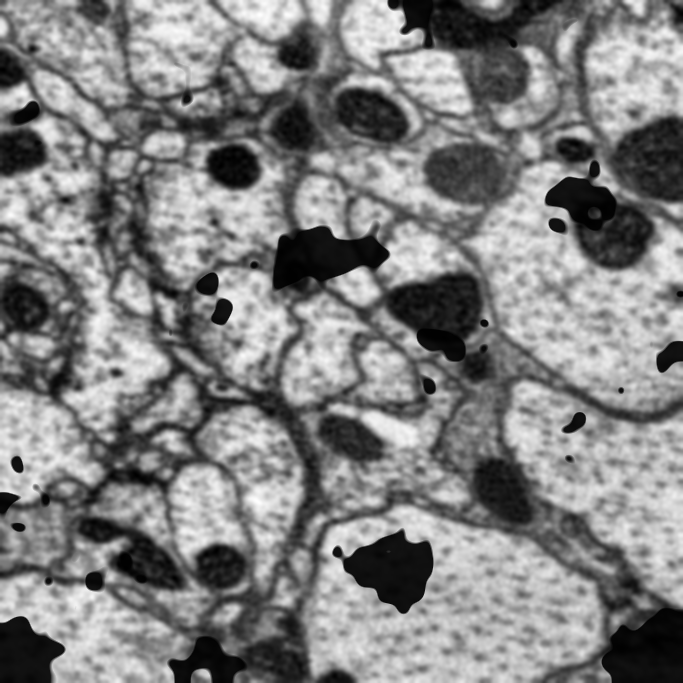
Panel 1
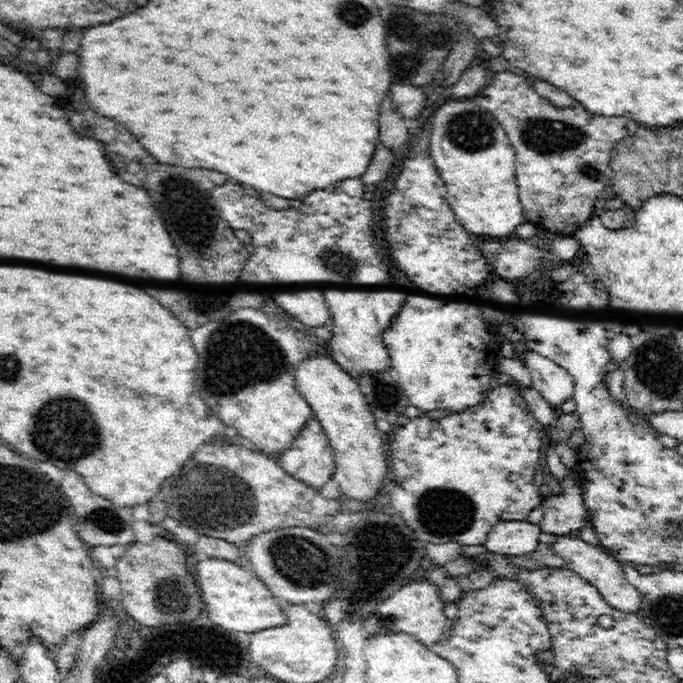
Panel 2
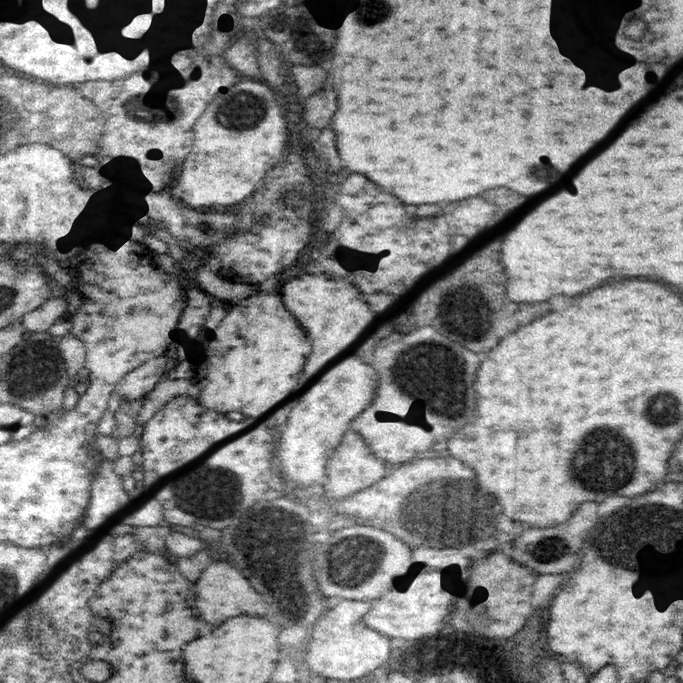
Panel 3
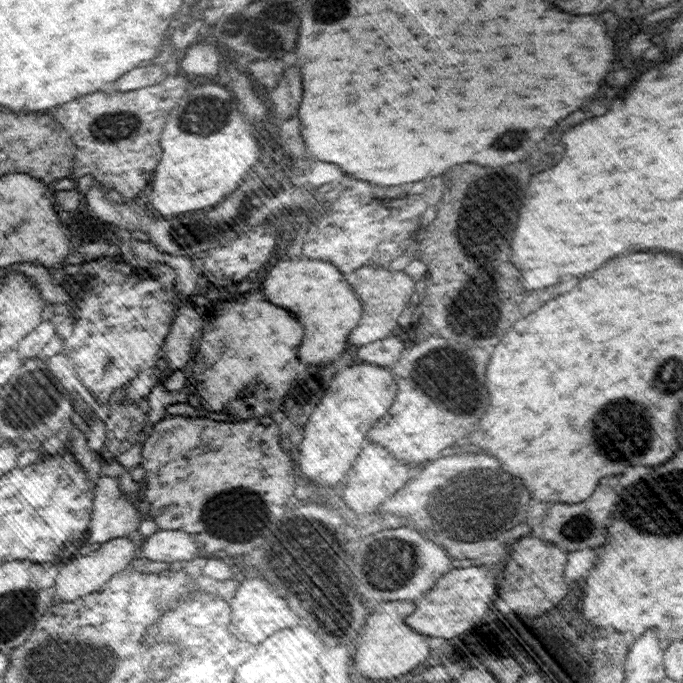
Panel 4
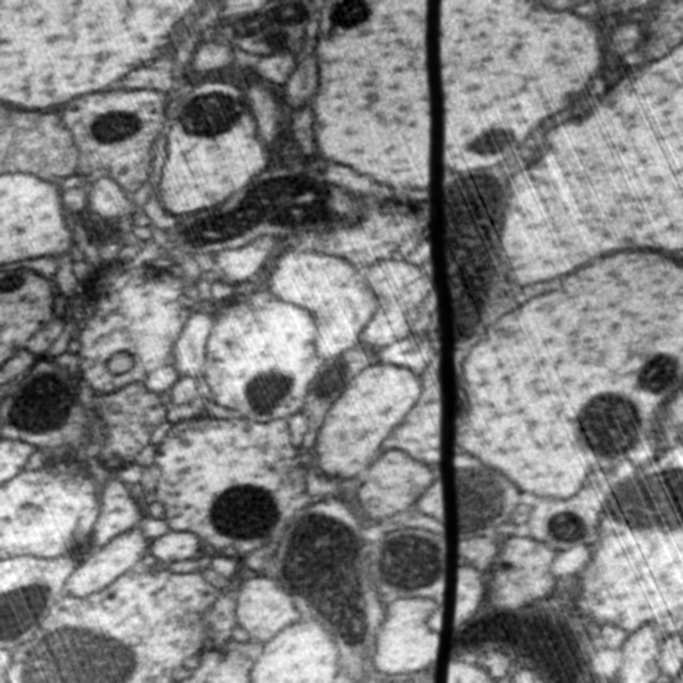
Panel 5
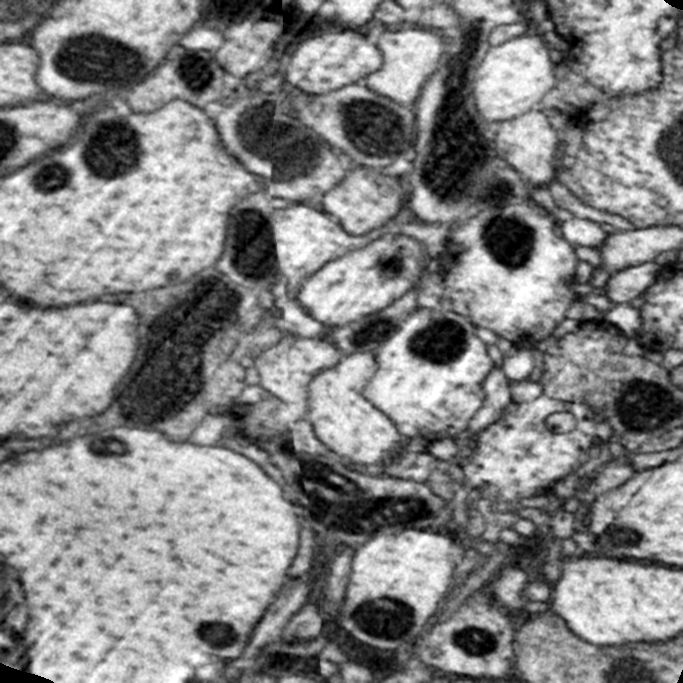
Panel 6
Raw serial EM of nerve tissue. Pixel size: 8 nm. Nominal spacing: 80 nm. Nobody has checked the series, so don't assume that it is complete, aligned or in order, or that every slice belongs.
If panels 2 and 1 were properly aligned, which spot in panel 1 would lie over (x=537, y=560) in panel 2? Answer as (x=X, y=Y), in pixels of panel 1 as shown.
(x=140, y=121)

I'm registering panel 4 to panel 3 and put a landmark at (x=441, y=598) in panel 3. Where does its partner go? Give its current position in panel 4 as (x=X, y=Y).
(x=477, y=591)

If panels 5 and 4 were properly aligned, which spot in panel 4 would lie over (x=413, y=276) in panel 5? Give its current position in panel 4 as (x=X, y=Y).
(x=393, y=276)

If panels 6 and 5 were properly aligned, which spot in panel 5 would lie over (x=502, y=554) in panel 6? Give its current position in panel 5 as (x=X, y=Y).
(x=121, y=218)

